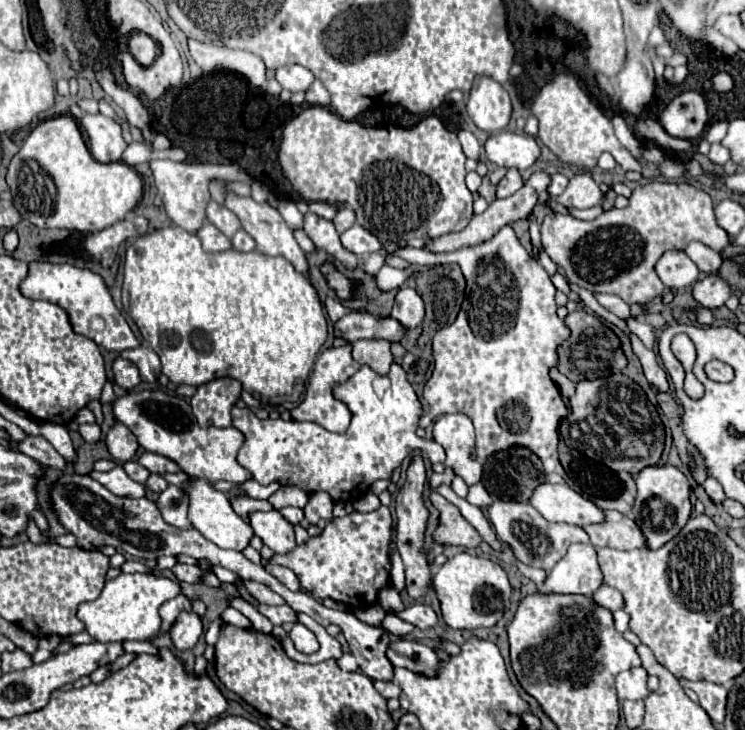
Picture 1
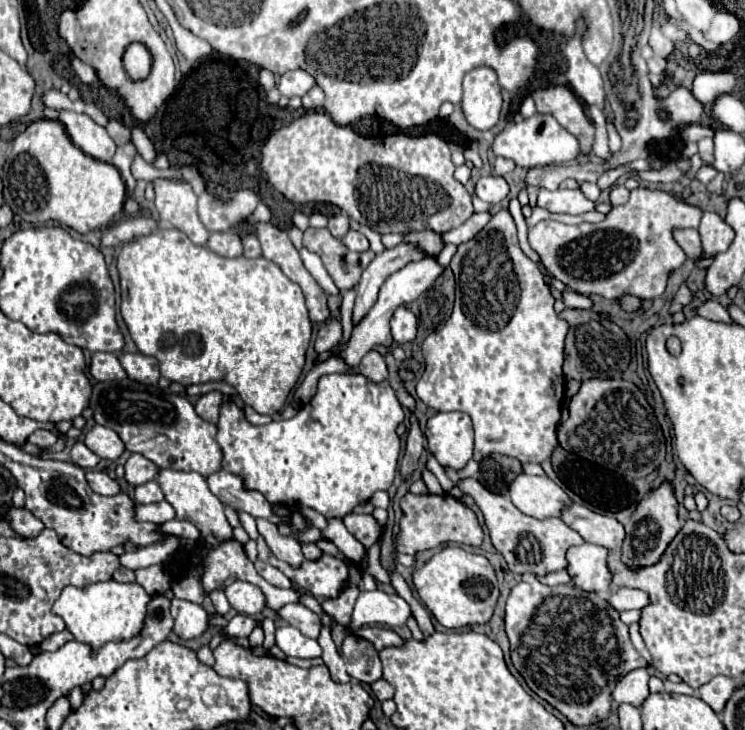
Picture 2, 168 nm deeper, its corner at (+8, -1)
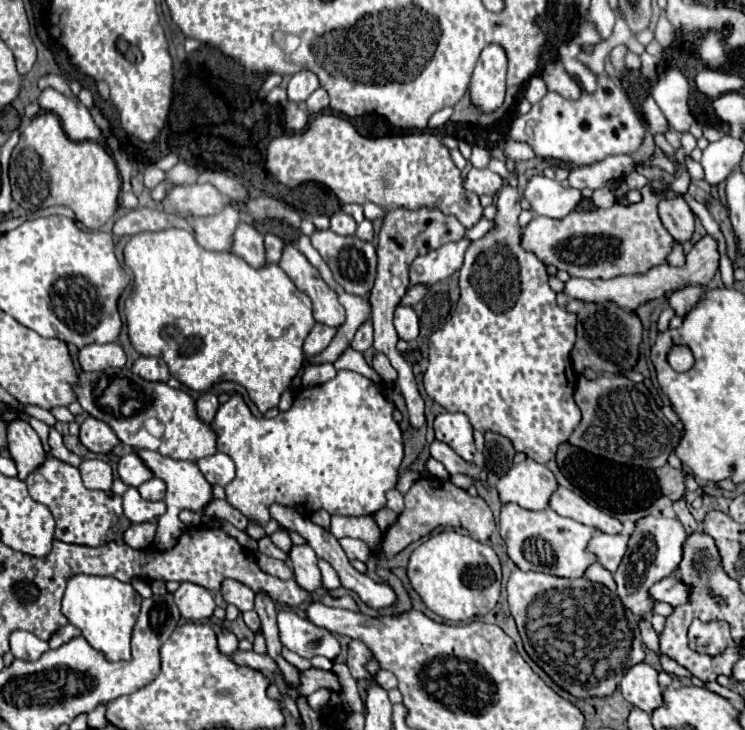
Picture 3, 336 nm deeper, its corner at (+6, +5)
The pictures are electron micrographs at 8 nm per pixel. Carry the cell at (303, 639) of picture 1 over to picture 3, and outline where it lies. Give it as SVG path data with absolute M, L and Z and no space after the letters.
M278 612L278 630L282 646L302 658L310 660L314 656L326 656L328 660L334 660L340 654L340 642L332 632L312 624L296 612Z

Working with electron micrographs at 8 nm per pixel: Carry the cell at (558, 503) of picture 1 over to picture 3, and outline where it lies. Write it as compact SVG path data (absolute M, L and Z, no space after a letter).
M526 458L498 480L496 490L502 504L514 502L526 510L544 510L556 486L554 474L544 464Z

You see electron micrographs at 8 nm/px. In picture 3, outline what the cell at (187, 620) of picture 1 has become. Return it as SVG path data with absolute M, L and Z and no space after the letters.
M182 582L174 592L174 602L186 620L206 620L212 616L216 604L212 594L194 582Z

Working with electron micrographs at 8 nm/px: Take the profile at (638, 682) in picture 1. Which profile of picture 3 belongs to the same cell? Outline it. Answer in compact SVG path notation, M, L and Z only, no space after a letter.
M644 662L632 666L626 672L620 688L624 698L630 704L634 704L636 708L648 714L652 714L656 708L662 706L662 690L658 686L658 672Z

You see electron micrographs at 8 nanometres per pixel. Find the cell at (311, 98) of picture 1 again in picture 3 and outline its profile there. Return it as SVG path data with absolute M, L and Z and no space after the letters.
M318 88L316 92L312 92L310 98L306 100L306 108L314 116L320 114L320 112L324 112L328 108L328 92L324 88Z

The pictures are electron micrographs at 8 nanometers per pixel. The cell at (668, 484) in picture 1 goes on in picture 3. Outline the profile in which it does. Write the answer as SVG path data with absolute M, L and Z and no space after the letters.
M646 516L636 524L636 532L630 538L628 544L628 552L622 560L622 564L618 566L618 570L614 572L614 580L618 584L618 596L624 602L624 606L630 606L630 610L644 620L652 618L652 608L656 604L656 600L648 594L650 586L654 586L656 582L660 582L662 578L670 576L676 566L680 564L682 558L682 544L684 538L688 534L684 532L682 524L674 518L664 518L664 516Z

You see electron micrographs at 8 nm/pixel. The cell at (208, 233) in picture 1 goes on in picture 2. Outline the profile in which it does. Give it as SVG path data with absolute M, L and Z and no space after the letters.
M232 230L228 232L212 232L210 240L206 242L206 246L226 258L236 258L242 256L242 244L240 244L240 236Z

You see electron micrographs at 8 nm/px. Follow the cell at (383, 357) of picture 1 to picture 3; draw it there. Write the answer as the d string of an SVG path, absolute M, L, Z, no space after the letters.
M376 354L374 356L374 362L372 362L372 368L386 380L386 382L394 382L396 380L396 370L392 368L392 364L388 362L388 358L384 354Z

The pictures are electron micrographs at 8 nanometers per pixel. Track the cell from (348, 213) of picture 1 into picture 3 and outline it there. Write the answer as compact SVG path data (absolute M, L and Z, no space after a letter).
M336 212L332 218L330 218L330 228L340 234L340 236L352 236L356 232L356 220L344 212Z

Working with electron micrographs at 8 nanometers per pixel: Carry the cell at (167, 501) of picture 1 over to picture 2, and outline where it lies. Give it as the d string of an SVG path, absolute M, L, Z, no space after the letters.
M166 500L154 502L154 504L136 504L134 510L136 510L136 520L142 520L142 522L164 524L176 518L174 508Z

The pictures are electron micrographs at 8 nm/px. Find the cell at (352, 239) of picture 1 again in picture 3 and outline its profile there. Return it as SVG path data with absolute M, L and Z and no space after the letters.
M364 220L358 224L358 230L356 230L356 236L360 240L366 240L366 242L372 242L374 238L374 228L372 228L372 222L370 220Z

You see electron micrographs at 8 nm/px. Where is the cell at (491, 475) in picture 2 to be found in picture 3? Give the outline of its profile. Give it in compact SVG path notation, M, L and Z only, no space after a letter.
M486 432L484 438L486 438L484 458L486 458L488 468L498 476L506 474L512 468L512 460L516 454L512 442L508 438L496 434L496 432Z

